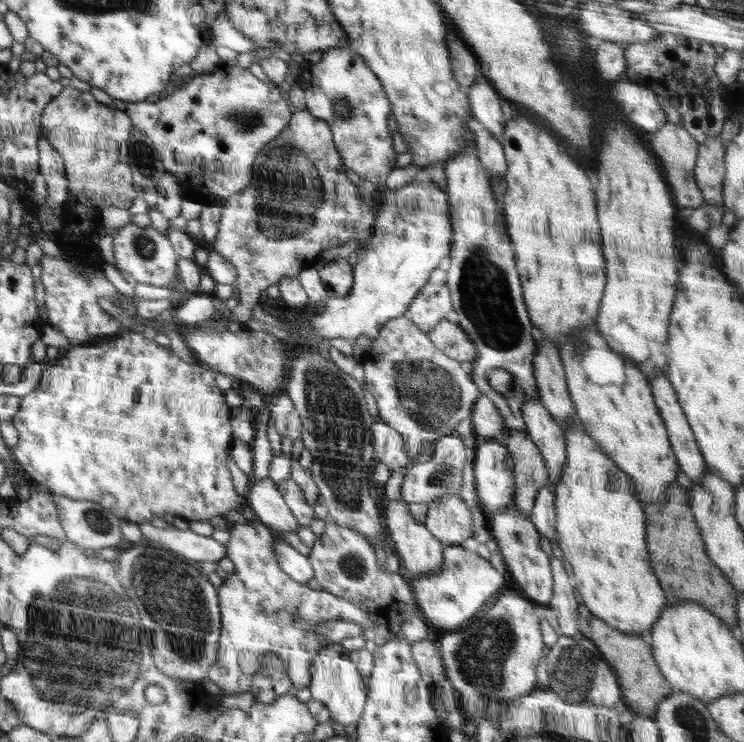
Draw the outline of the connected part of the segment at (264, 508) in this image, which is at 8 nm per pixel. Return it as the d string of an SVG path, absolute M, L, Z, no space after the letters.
M270 478L258 480L245 496L258 520L275 533L297 532L297 520L285 502L278 485Z

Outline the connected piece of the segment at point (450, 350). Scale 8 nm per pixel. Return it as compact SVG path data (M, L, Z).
M446 318L426 334L438 350L459 363L472 362L478 356L474 344L472 344L464 329Z

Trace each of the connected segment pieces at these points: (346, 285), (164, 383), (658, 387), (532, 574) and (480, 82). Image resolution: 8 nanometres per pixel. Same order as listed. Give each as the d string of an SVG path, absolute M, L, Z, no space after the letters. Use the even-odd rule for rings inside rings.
M337 256L319 270L319 275L330 297L346 296L353 285L353 266L348 258Z
M125 330L120 333L117 339L98 346L85 346L82 344L69 347L64 356L50 364L45 363L45 365L47 367L42 371L40 384L30 394L21 398L20 409L12 421L18 431L18 444L12 448L12 453L22 472L30 478L30 482L46 485L54 494L60 494L74 500L96 502L114 513L119 519L122 518L137 523L151 521L156 516L164 518L168 514L172 514L174 517L183 517L187 521L209 521L214 516L226 516L230 510L241 510L243 498L235 491L232 475L230 475L230 470L227 468L233 435L230 424L230 412L232 409L226 404L223 391L215 384L215 372L213 370L203 366L202 386L192 386L194 384L194 380L192 380L194 378L192 364L182 361L178 355L173 353L170 347L162 347L154 339L147 339L142 333L132 330ZM124 334L126 335L124 350L126 350L128 358L140 360L140 366L142 366L142 362L146 362L146 364L160 362L158 374L156 374L156 370L148 370L148 374L146 374L142 368L140 368L140 374L136 374L136 370L120 370L120 337L124 338ZM144 376L148 378L150 386L142 386Z
M660 373L649 379L649 385L664 427L667 429L679 469L686 474L692 484L702 482L708 466L678 403L672 383L667 374Z
M506 506L490 514L488 519L491 535L500 547L500 553L502 553L507 571L511 573L510 576L518 582L526 598L537 606L548 606L553 593L550 557L542 550L537 528L532 524L530 517L527 517L516 506Z
M482 76L478 77L466 93L475 125L489 130L500 141L503 137L503 126L507 120L502 115L501 97L495 88Z

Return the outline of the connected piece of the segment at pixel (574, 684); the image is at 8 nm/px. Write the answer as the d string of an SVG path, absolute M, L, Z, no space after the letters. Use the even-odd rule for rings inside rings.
M560 635L550 650L546 656L549 673L547 689L552 690L561 699L612 707L622 698L613 668L605 661L602 652L598 652L597 646L590 638Z

